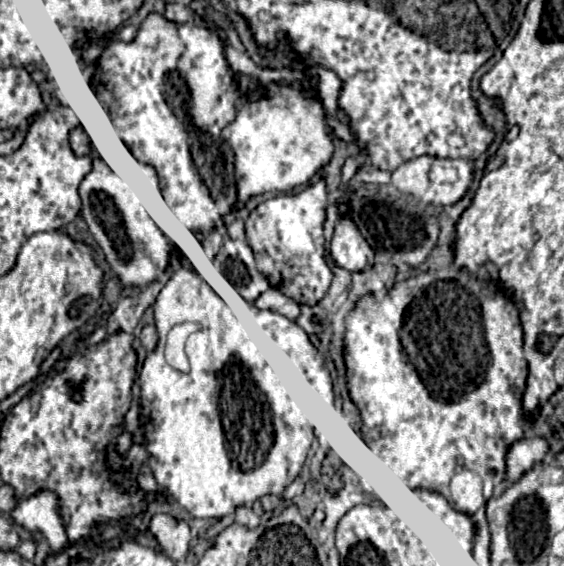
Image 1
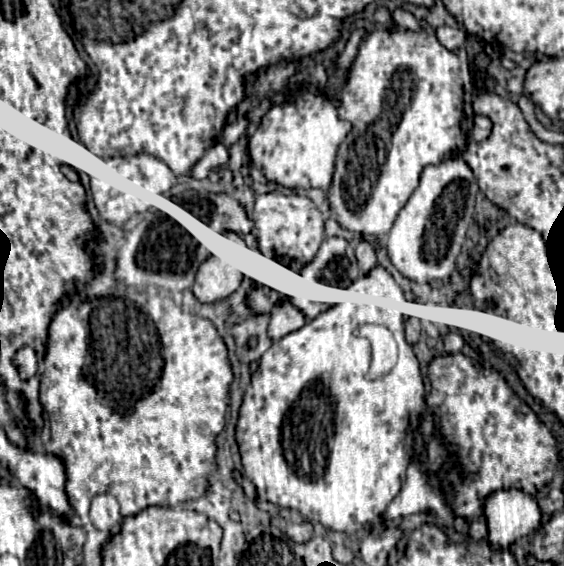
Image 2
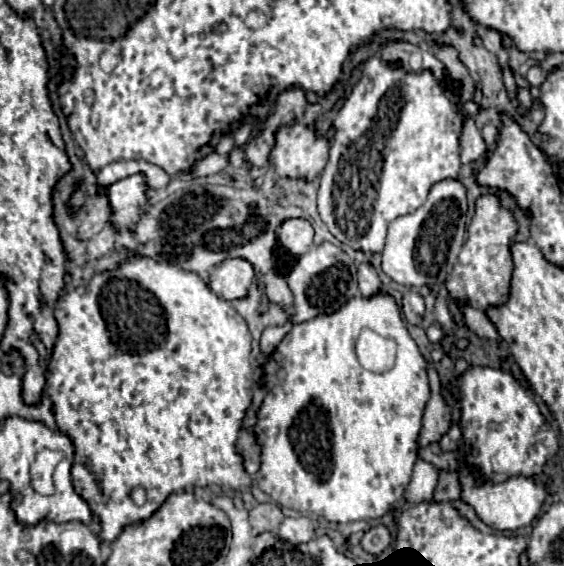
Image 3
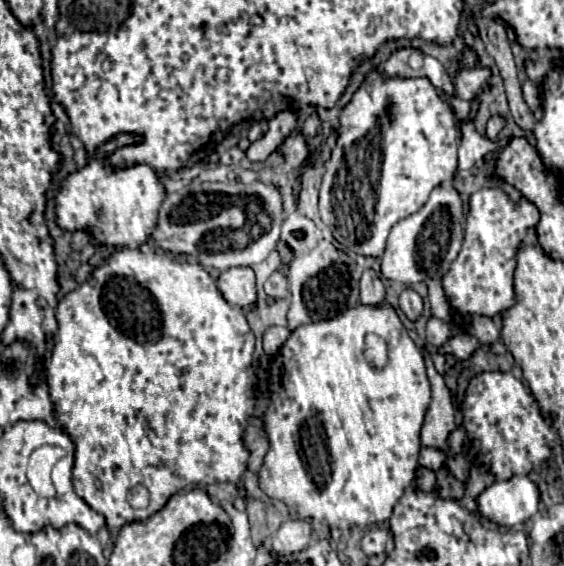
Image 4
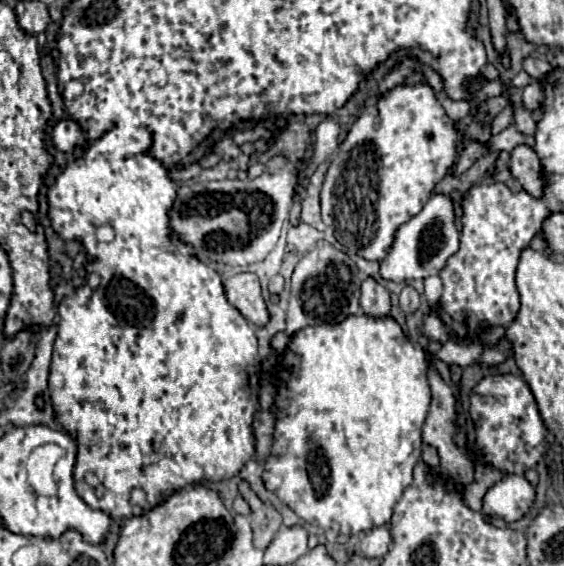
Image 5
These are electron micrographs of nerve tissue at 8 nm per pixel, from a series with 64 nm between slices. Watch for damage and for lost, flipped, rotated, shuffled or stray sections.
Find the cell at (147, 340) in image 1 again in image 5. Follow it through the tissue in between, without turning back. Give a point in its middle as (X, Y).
(409, 298)

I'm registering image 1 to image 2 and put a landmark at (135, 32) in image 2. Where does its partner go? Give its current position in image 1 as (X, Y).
(439, 35)

